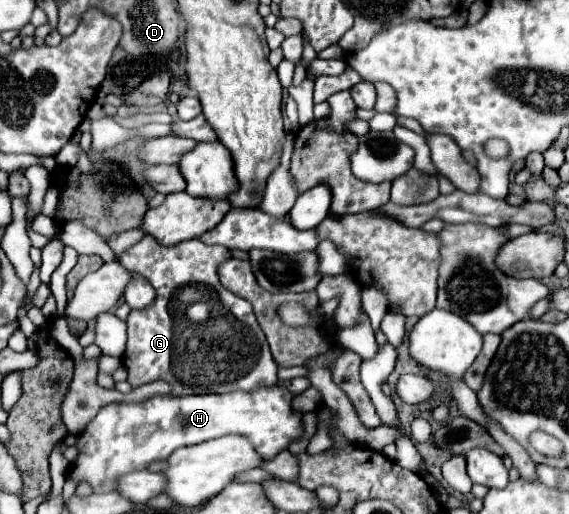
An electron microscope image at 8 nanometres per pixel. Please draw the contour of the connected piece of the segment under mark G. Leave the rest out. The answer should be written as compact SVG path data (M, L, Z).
M149 235L117 257L125 269L147 277L157 293L153 305L145 309L133 309L125 321L129 339L121 361L129 373L127 381L133 387L163 379L173 387L173 395L197 395L253 391L257 387L273 387L277 383L277 363L271 357L267 339L255 319L253 307L249 301L229 293L219 283L217 265L229 257L229 251L221 245L205 245L199 239L189 239L173 247L165 247Z

